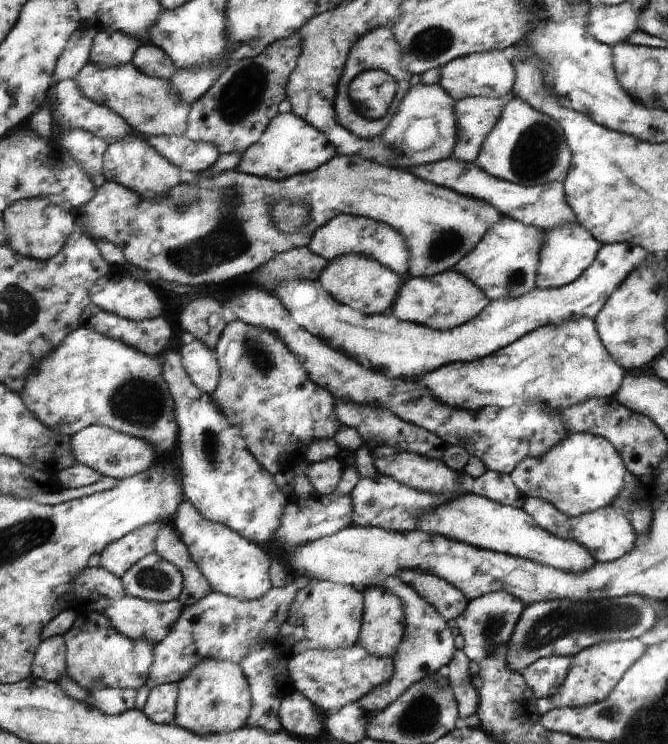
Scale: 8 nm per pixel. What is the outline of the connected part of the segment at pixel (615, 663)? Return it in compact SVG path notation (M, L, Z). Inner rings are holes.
M639 639L598 643L586 648L584 651L580 651L579 654L571 657L570 674L567 676L566 682L562 683L560 692L556 692L554 696L550 697L550 702L556 708L572 708L588 706L607 699L608 695L618 686L623 675L646 652L646 646Z

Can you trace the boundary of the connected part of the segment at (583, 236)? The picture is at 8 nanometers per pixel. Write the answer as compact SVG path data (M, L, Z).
M579 222L542 230L543 244L542 251L539 252L538 282L536 287L539 289L555 289L566 287L567 284L574 283L583 275L587 268L595 262L596 255L599 254L603 244L588 232Z

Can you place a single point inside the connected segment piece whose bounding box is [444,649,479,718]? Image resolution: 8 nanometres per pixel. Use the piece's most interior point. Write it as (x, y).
(459, 671)

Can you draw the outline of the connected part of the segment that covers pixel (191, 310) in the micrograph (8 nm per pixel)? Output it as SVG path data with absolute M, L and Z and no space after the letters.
M210 293L200 296L183 306L179 322L182 322L184 330L192 333L196 339L203 341L214 351L227 326L222 307Z

